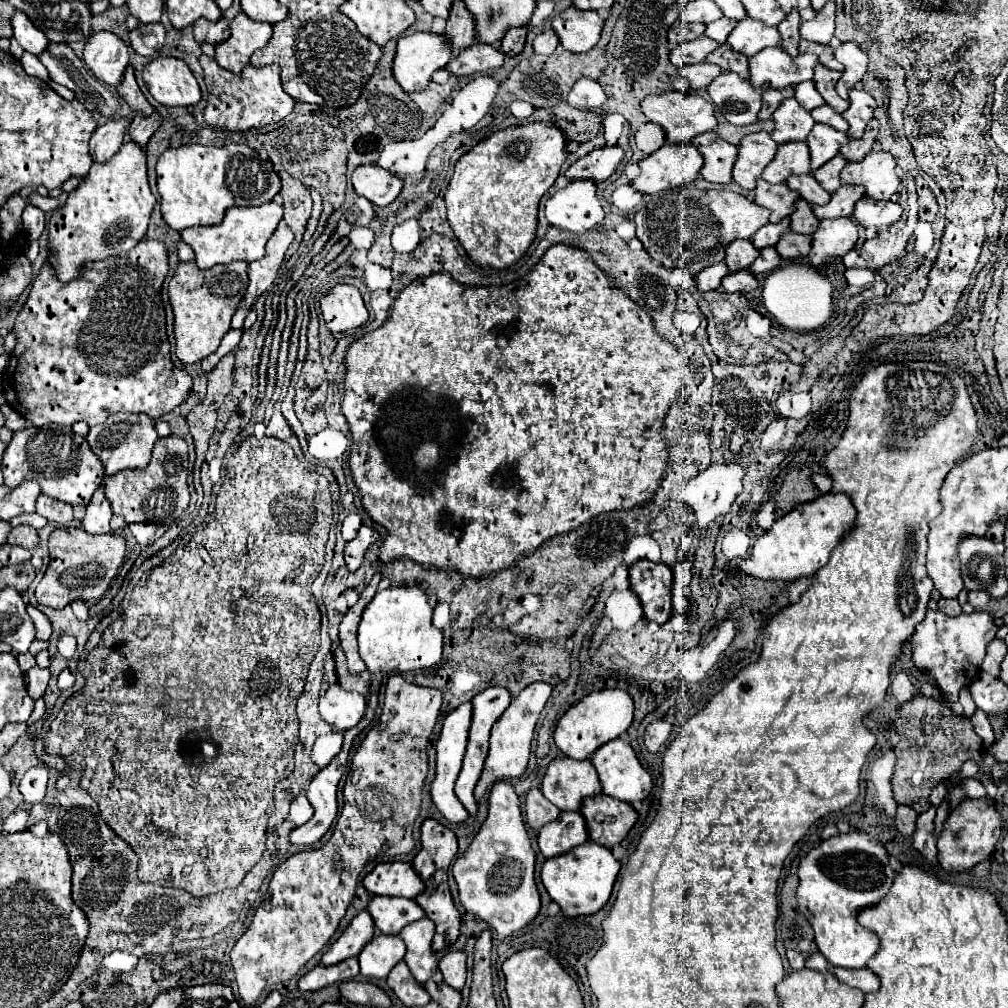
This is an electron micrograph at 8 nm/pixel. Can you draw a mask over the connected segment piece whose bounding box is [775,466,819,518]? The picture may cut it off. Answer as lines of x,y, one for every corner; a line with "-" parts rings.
797,466
785,476
783,486
775,494
775,518
783,518
795,506
801,506
819,498
819,492
809,480
809,476
811,476
811,470
807,466

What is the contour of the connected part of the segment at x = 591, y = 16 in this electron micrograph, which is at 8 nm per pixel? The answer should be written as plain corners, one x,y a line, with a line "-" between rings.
571,6
553,18
553,30
559,36
561,46
575,54
589,52
597,44
601,28
603,18
593,10
581,12

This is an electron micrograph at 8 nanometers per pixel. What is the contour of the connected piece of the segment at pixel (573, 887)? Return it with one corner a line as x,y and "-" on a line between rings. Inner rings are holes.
587,840
585,844
561,856
545,860
541,866
541,882
547,894
553,898
553,902
559,904
565,916
581,916
581,914
595,914
607,904
617,872
619,860
615,860
611,850

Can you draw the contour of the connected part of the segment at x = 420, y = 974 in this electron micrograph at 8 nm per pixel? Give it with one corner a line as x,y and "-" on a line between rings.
421,918
413,924
407,924
399,936
407,946
405,962
411,974
415,976
415,980
421,984
425,984
427,980
441,982
441,972
437,968
437,956
431,950
433,922
429,922
429,918

